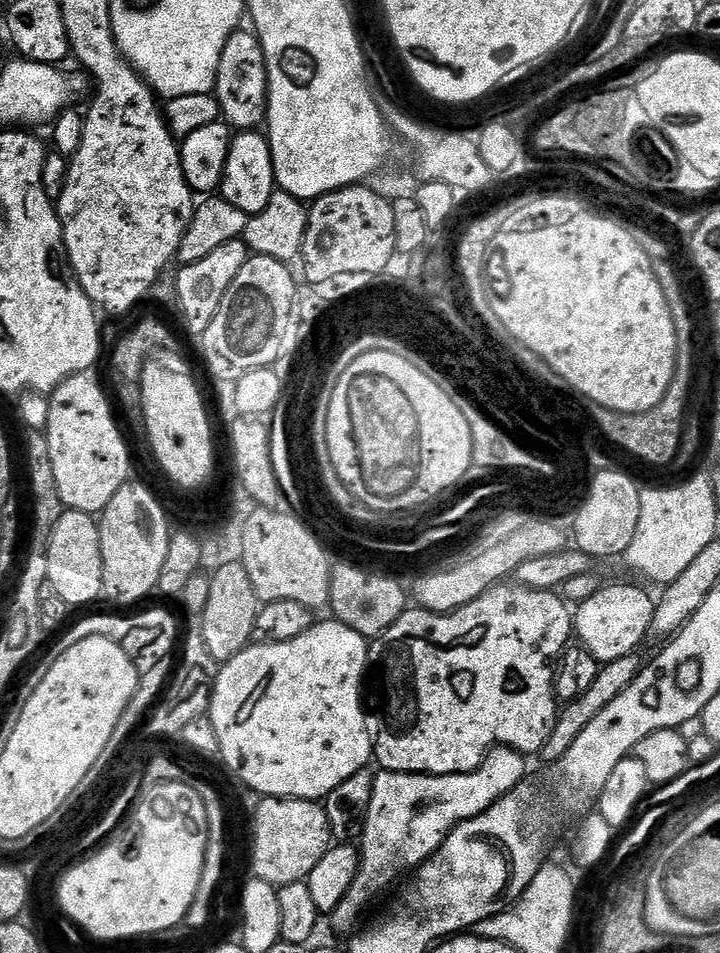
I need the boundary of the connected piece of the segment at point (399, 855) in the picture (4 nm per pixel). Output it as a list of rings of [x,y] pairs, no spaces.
[[[497,746],[484,755],[479,768],[456,776],[377,771],[370,810],[358,841],[360,865],[354,874],[354,882],[350,882],[350,890],[346,890],[342,902],[338,902],[330,914],[333,930],[351,933],[368,903],[382,895],[403,872],[415,873],[463,820],[482,814],[507,792],[525,783],[528,764],[524,760],[527,760],[525,753]]]

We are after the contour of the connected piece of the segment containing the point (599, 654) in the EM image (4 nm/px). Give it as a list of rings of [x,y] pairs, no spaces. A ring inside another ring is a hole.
[[[612,584],[609,586],[602,586],[598,590],[598,594],[594,594],[594,598],[588,599],[586,602],[582,602],[574,612],[574,636],[577,641],[588,651],[591,656],[595,660],[597,660],[600,664],[609,664],[610,662],[614,662],[618,658],[622,658],[623,656],[631,656],[633,653],[637,651],[636,647],[639,646],[640,643],[643,642],[644,639],[649,639],[651,630],[652,630],[652,616],[656,613],[656,606],[653,600],[653,597],[648,597],[646,593],[643,592],[640,588],[635,588],[632,584]]]

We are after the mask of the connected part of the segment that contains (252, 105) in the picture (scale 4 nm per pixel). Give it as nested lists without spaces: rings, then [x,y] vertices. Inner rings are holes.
[[[237,30],[226,42],[216,63],[214,95],[220,105],[220,116],[233,129],[256,130],[265,123],[268,114],[268,71],[264,65],[264,51],[255,31]]]

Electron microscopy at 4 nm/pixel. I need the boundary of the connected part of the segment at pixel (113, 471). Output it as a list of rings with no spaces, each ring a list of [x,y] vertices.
[[[81,374],[63,380],[48,400],[46,435],[60,500],[65,509],[91,516],[103,512],[110,498],[130,480],[128,444],[112,417],[113,405],[105,392],[92,374]]]

